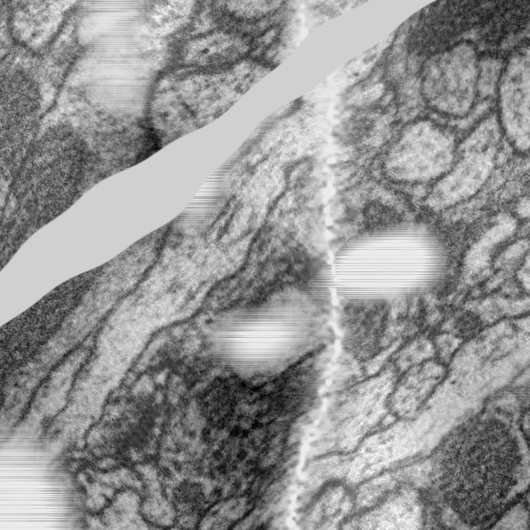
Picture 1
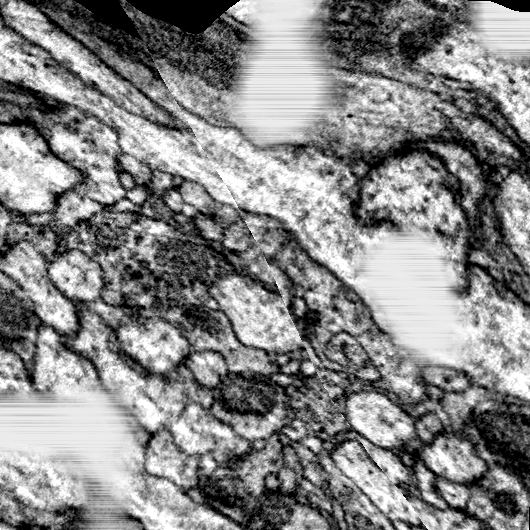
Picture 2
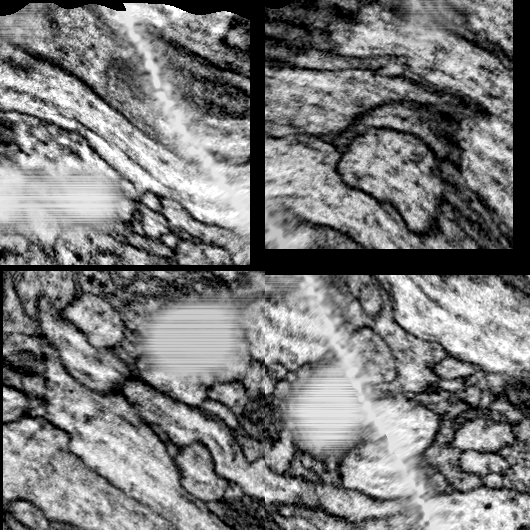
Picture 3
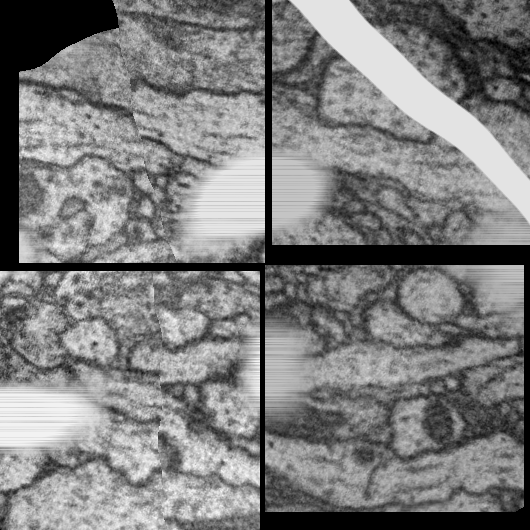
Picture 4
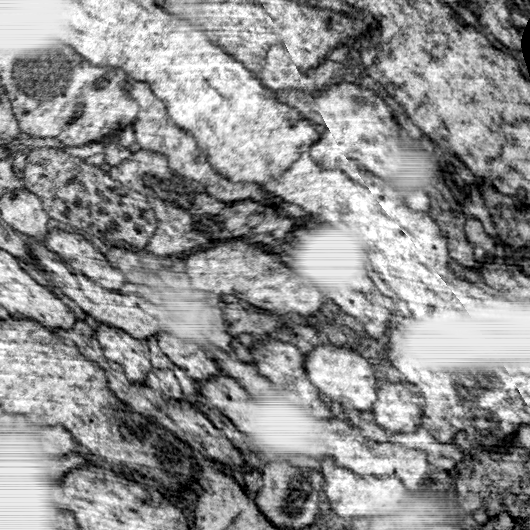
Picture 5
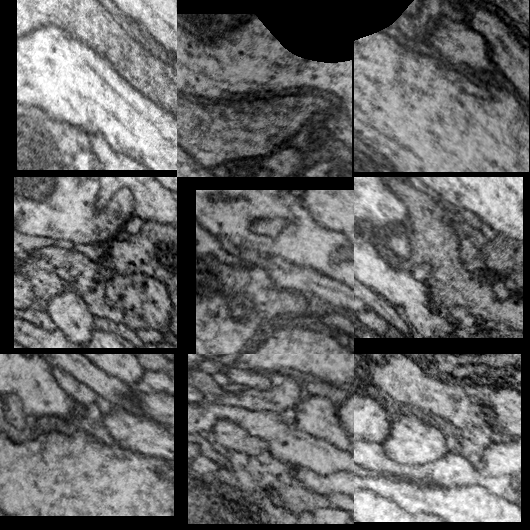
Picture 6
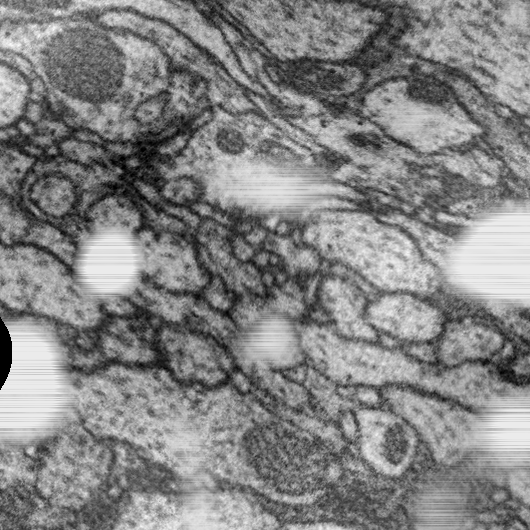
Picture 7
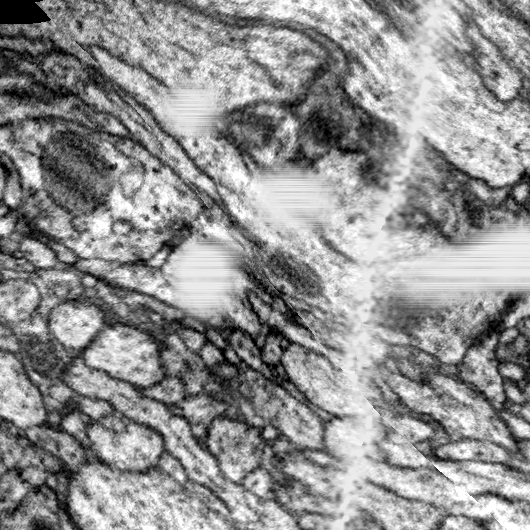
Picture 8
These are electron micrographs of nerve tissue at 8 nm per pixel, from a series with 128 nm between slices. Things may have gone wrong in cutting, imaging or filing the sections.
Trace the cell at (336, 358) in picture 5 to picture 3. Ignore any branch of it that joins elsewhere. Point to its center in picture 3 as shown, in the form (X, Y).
(403, 431)

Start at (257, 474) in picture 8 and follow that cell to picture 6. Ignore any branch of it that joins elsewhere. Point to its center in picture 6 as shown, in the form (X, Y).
(238, 460)

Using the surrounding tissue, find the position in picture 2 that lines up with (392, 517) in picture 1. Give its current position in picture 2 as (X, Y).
(43, 466)

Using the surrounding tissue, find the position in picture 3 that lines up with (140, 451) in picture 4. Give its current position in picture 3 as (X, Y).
(98, 428)

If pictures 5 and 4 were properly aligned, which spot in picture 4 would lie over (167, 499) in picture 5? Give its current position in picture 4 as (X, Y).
(296, 501)

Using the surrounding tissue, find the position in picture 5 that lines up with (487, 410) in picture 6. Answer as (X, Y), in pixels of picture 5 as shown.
(460, 387)

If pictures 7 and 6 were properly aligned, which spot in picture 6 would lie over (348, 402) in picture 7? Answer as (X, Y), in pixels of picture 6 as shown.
(302, 492)

